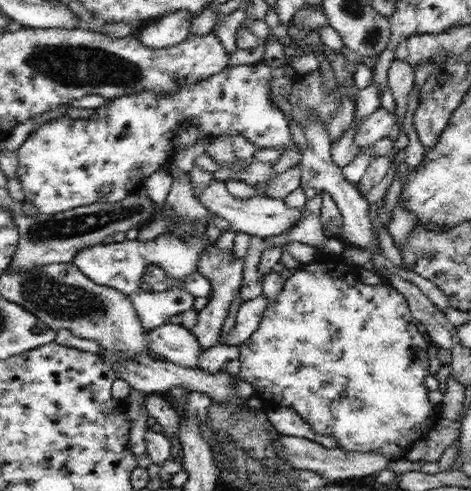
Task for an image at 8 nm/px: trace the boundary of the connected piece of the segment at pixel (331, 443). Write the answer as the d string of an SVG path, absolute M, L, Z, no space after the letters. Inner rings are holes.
M283 403L278 404L276 409L268 410L266 415L274 428L277 428L286 437L306 438L329 449L341 446L340 441L335 436L316 432L312 425L291 406Z

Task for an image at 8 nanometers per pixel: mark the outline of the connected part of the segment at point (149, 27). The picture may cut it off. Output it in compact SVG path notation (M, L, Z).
M186 9L170 12L144 26L139 38L145 46L156 49L182 44L190 36L196 17L198 14Z

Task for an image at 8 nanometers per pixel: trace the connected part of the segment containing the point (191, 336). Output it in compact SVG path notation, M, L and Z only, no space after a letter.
M164 323L146 333L146 346L176 366L200 369L203 351L196 335L182 324Z

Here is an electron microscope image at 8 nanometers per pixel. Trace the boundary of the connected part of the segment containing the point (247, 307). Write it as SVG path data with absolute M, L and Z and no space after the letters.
M264 294L244 301L237 312L234 327L223 337L222 343L226 346L238 346L246 342L258 328L269 305L270 301Z

